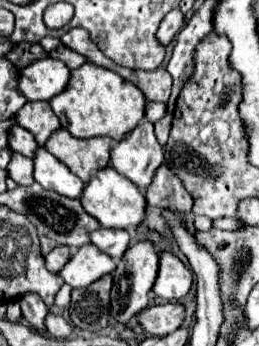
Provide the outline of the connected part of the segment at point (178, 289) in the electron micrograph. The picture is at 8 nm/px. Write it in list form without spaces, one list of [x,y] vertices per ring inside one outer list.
[[[163,251],[159,261],[159,275],[153,285],[155,295],[167,301],[179,301],[189,293],[191,283],[193,283],[191,269],[187,269],[177,255]]]

